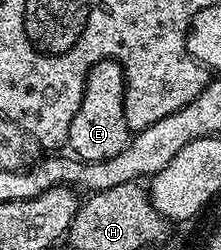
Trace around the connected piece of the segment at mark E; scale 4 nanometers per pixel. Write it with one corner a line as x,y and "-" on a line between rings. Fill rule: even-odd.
102,60
89,70
81,106
77,106
77,114
73,114
67,135
67,144
72,148
70,151
78,159
84,162
108,160
121,154
121,150
130,144
133,132
128,128
125,118
123,85
123,67
116,60

